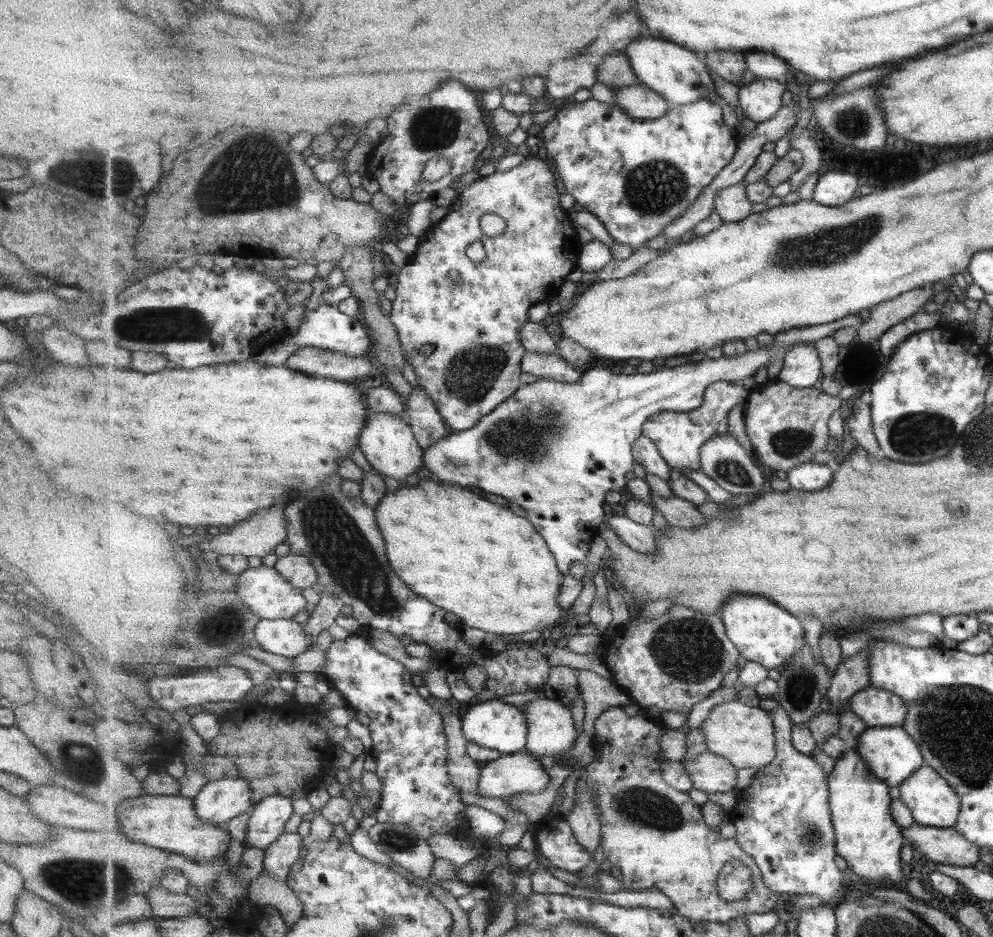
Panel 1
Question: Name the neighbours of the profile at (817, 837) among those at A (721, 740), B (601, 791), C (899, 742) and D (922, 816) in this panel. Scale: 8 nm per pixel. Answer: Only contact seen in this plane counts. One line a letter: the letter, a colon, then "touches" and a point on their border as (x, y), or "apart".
A: touches (776, 743)
B: touches (757, 866)
C: apart
D: apart

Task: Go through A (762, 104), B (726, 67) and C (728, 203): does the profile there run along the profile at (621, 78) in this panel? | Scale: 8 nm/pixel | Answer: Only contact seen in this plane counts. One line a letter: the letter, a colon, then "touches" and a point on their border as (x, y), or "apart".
A: apart
B: apart
C: apart

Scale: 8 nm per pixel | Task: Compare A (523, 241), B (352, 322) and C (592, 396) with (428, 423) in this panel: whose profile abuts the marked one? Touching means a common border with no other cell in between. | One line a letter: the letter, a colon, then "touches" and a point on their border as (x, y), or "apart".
A: touches (435, 406)
B: apart
C: touches (437, 440)

